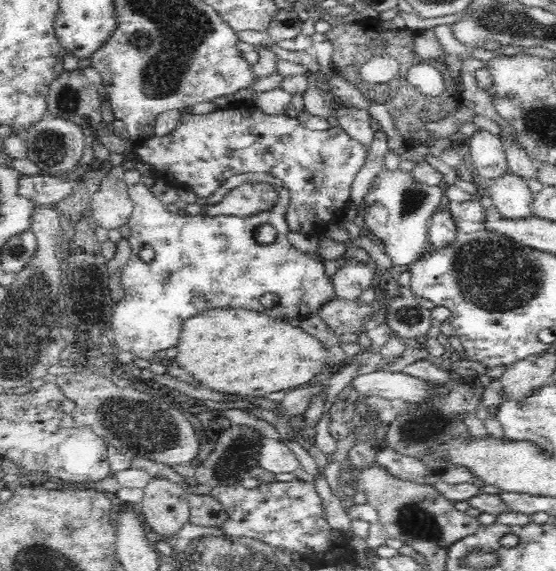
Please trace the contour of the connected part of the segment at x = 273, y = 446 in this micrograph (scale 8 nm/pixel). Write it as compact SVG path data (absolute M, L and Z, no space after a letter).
M269 438L263 440L259 464L273 474L289 474L301 467L297 454L291 452L285 442Z

